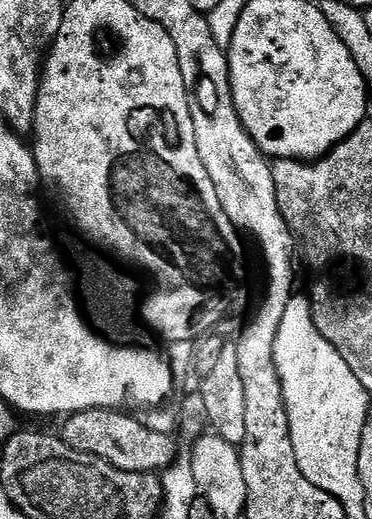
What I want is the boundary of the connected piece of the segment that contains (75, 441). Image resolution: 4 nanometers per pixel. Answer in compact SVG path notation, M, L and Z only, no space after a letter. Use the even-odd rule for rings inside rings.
M90 408L80 412L70 413L64 419L63 430L59 432L59 437L70 449L77 450L81 454L93 454L105 462L109 462L114 468L129 468L137 472L162 473L174 461L177 440L174 435L157 433L135 416L130 416L130 411L118 408Z

